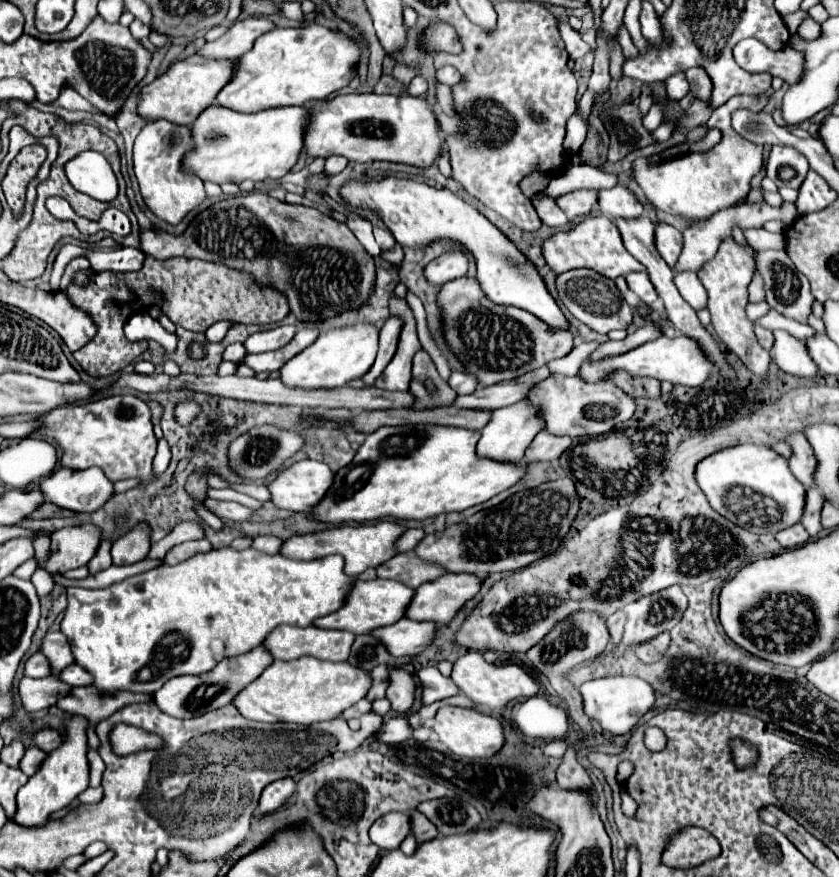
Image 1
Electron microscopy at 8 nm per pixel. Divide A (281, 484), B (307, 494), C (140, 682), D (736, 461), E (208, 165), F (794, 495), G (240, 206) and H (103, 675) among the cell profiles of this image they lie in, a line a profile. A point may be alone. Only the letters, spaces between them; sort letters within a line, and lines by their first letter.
A B
C H
D F
E
G

